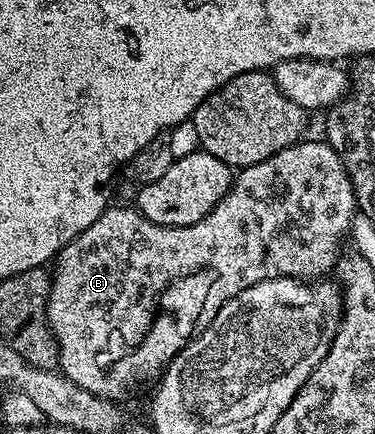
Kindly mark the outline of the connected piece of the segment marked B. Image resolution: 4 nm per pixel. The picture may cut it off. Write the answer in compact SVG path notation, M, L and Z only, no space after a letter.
M307 141L296 142L295 145L277 152L272 158L261 164L242 167L238 171L229 193L204 218L197 220L197 224L188 226L153 224L153 220L146 218L134 205L115 206L115 204L111 204L108 205L104 214L97 216L97 220L93 220L93 224L89 224L89 228L85 228L85 232L81 232L73 240L69 240L69 244L65 244L65 248L61 248L53 259L51 291L47 301L47 323L51 325L51 331L59 345L58 369L61 373L69 380L73 380L73 384L93 392L99 398L120 400L119 398L125 397L138 384L139 378L143 382L149 381L150 378L158 379L169 363L185 349L187 343L192 342L205 328L209 328L209 324L215 319L217 312L221 312L221 308L226 302L233 300L233 296L245 292L245 288L253 288L253 284L268 282L270 278L319 280L330 275L339 260L341 253L339 245L342 244L343 238L345 242L348 237L351 222L354 221L357 213L355 188L341 156L337 156L337 152L328 146L326 141Z

